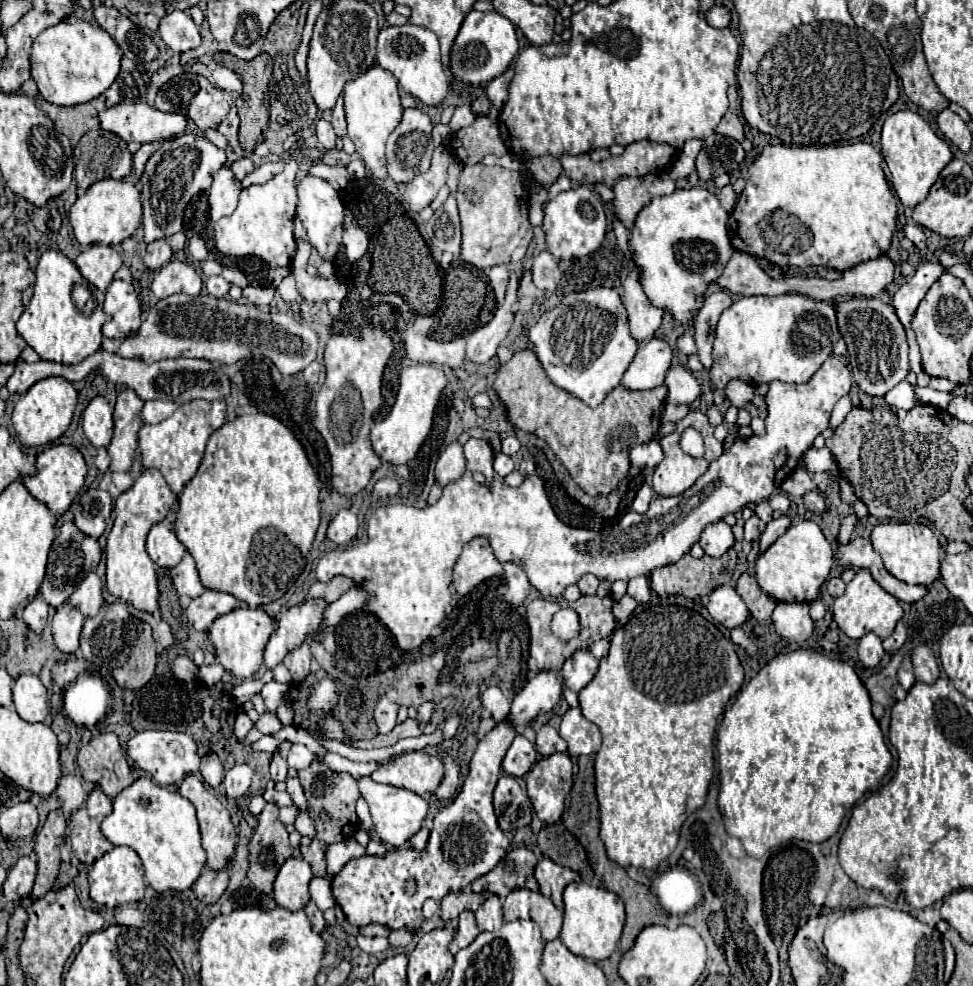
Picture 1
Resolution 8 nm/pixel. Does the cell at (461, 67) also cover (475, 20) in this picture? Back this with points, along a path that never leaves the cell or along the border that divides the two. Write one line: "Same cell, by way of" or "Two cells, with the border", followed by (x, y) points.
Same cell, by way of (457, 62)

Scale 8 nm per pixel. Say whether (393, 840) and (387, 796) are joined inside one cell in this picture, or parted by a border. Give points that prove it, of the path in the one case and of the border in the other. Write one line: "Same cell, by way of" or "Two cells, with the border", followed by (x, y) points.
Same cell, by way of (389, 818)

